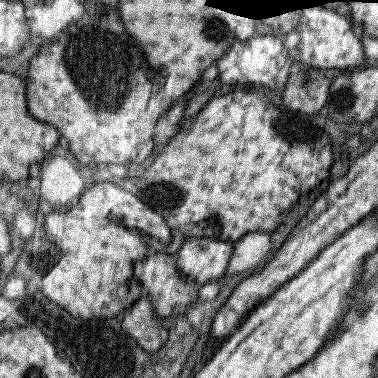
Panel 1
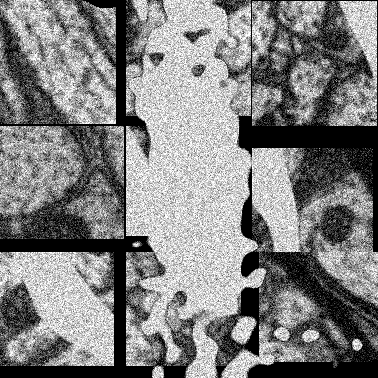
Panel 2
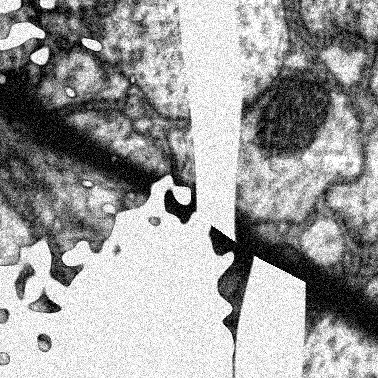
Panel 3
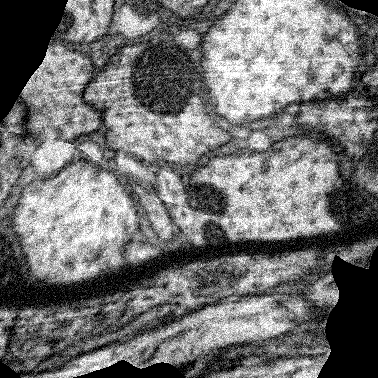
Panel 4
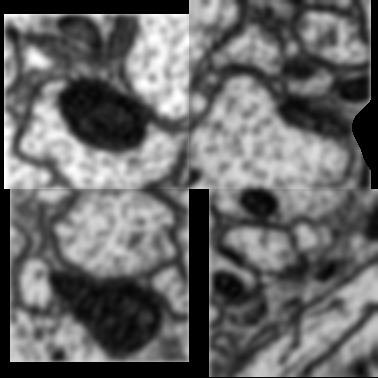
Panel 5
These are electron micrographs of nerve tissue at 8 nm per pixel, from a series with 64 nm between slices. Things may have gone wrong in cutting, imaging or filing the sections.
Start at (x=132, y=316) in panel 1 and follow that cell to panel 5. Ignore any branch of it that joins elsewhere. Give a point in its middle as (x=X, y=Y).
(x=183, y=297)

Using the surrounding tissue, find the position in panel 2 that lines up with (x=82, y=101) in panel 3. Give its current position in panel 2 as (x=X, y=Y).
(x=323, y=94)

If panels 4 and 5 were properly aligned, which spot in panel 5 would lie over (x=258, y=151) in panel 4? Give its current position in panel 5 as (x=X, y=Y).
(x=202, y=110)

